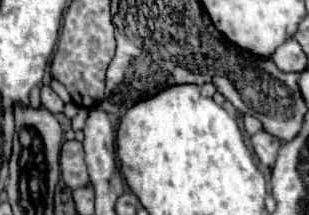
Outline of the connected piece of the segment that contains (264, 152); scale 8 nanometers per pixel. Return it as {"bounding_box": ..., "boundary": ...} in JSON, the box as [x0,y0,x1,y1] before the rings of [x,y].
{"bounding_box":[252,131,282,167],"boundary":[[[258,131],[256,135],[252,135],[252,145],[254,145],[256,157],[264,165],[272,167],[274,161],[276,161],[276,157],[278,157],[278,149],[280,149],[282,143],[278,141],[278,137],[274,137],[274,135],[266,133],[266,131]]]}

